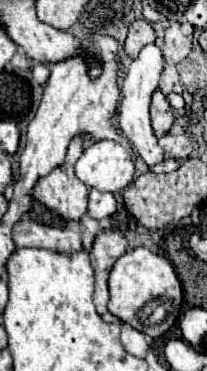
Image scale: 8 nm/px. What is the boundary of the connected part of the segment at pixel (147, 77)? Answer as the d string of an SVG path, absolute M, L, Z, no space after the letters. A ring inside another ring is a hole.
M149 44L145 46L139 56L131 62L129 70L127 70L127 76L125 76L125 82L123 82L123 88L121 88L121 104L119 104L119 128L123 132L123 136L135 146L135 150L139 152L139 156L151 166L151 164L157 164L161 162L165 156L163 156L163 148L157 144L157 138L153 134L153 128L151 128L151 120L149 120L149 104L151 104L151 96L153 92L159 88L159 76L163 72L163 66L165 66L165 60L163 60L163 54L159 50L159 46L155 44Z

